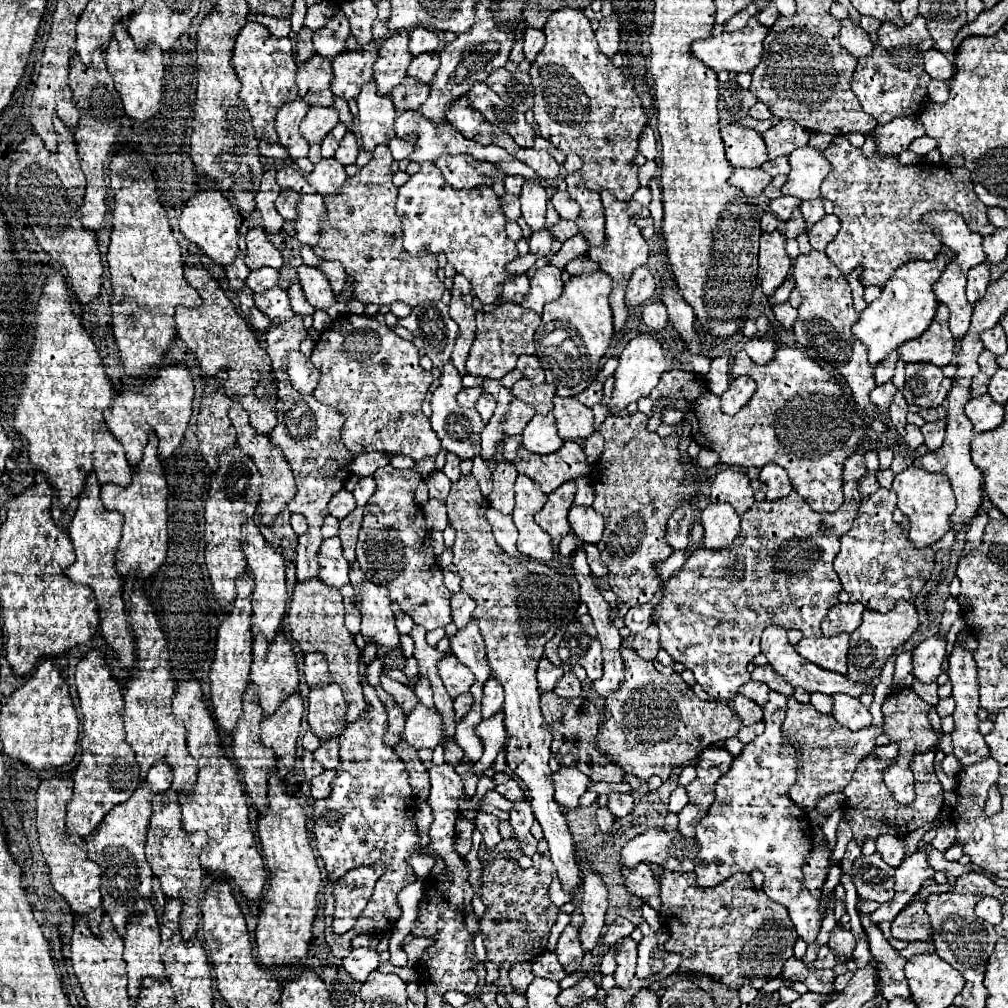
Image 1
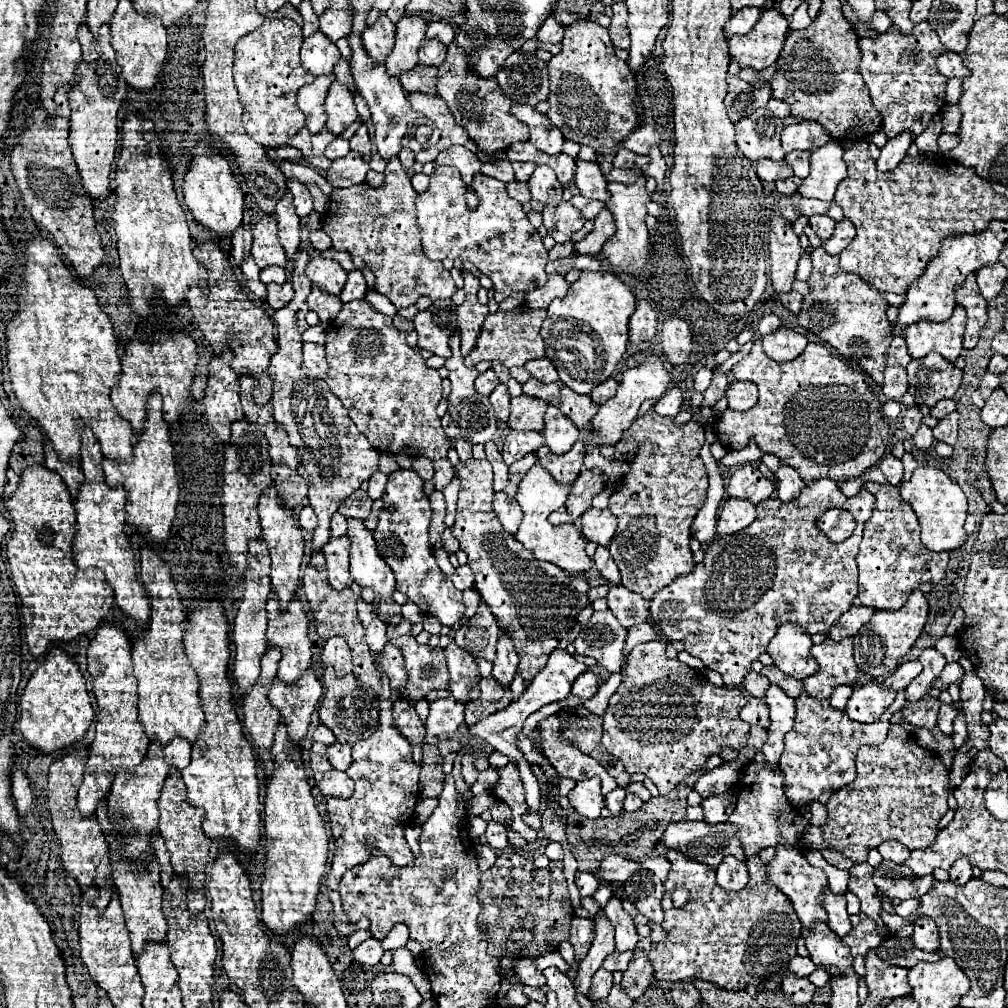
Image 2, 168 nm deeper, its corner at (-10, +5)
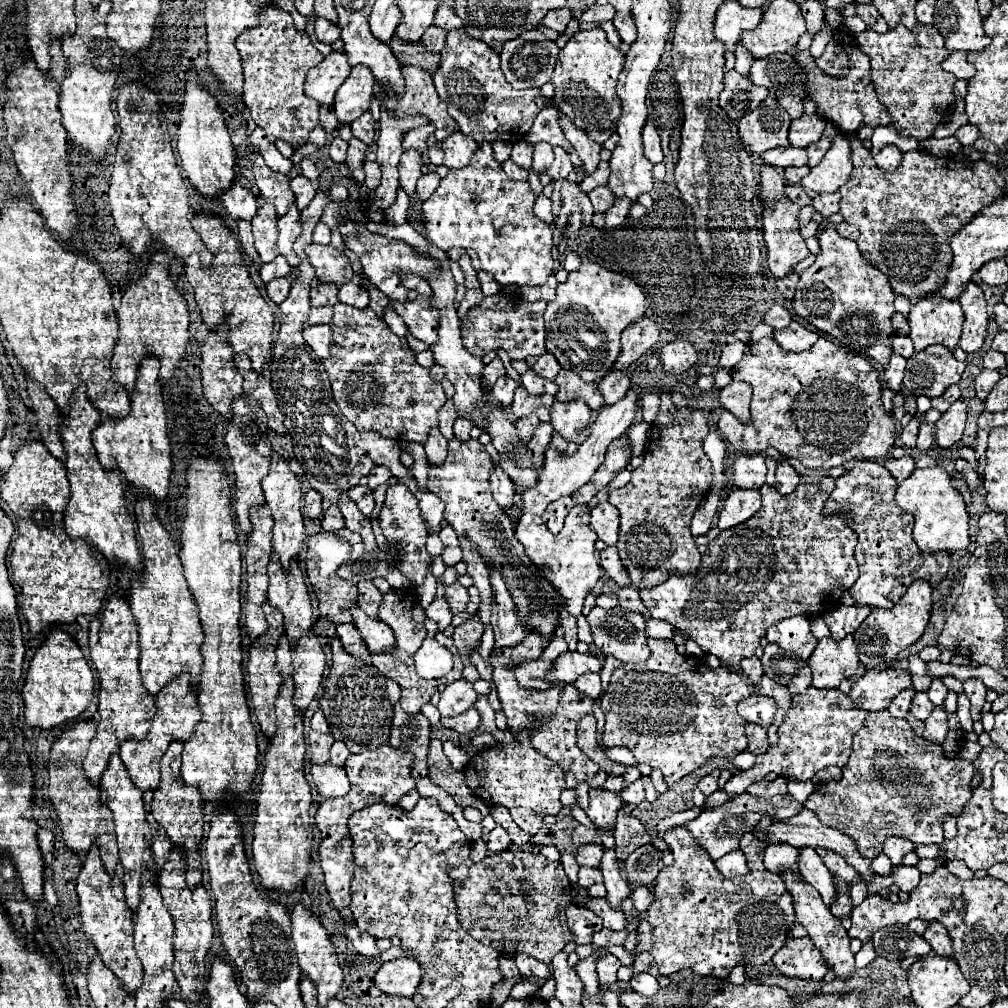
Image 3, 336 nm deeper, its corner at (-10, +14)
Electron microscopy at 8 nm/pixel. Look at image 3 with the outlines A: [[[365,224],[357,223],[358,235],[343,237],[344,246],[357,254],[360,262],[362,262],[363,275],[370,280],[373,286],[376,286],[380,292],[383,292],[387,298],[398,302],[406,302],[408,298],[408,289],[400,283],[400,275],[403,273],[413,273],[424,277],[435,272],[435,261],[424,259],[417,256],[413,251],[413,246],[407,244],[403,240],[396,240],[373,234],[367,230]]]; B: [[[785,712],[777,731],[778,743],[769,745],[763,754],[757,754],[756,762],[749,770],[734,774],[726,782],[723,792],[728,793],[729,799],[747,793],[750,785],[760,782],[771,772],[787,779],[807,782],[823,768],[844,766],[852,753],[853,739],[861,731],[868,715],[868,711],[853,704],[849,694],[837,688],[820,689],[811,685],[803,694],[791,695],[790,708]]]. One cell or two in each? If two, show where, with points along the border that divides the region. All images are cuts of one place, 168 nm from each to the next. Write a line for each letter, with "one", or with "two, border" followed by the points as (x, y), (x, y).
A: one
B: one

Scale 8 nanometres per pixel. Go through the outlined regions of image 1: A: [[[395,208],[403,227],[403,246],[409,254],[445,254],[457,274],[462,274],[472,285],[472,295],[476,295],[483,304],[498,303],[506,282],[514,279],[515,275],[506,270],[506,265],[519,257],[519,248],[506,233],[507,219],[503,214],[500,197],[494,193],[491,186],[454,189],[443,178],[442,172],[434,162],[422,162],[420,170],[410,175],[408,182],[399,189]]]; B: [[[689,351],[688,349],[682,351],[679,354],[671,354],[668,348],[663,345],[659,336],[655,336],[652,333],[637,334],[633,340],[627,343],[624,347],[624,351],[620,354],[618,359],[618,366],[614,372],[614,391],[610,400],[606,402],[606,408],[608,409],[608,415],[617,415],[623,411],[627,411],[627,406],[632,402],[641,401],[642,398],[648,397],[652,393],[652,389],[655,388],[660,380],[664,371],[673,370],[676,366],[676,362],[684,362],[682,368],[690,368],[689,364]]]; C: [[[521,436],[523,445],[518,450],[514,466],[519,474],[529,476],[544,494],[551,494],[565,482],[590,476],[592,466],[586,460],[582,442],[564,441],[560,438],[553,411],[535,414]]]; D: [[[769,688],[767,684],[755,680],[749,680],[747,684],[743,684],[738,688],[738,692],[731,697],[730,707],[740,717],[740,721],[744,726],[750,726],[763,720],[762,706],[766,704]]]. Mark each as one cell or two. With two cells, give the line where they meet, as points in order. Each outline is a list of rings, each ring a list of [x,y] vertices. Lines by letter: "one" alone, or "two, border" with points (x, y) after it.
A: one
B: one
C: two, border (564, 441), (554, 452), (545, 454), (530, 452), (523, 444)
D: two, border (737, 693), (745, 695), (760, 707)

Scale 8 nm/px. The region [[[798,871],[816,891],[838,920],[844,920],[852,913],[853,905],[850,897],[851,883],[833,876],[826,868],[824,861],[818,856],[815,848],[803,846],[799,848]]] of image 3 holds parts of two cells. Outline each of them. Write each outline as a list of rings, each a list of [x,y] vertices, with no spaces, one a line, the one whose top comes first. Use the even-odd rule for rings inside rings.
[[[808,846],[799,848],[798,871],[801,877],[804,877],[813,888],[816,888],[824,904],[830,908],[835,901],[836,885],[833,875],[816,853],[815,848]]]
[[[833,877],[836,885],[836,896],[830,909],[832,911],[832,915],[842,921],[844,918],[851,915],[853,909],[852,899],[850,897],[851,883],[845,882],[840,877]]]

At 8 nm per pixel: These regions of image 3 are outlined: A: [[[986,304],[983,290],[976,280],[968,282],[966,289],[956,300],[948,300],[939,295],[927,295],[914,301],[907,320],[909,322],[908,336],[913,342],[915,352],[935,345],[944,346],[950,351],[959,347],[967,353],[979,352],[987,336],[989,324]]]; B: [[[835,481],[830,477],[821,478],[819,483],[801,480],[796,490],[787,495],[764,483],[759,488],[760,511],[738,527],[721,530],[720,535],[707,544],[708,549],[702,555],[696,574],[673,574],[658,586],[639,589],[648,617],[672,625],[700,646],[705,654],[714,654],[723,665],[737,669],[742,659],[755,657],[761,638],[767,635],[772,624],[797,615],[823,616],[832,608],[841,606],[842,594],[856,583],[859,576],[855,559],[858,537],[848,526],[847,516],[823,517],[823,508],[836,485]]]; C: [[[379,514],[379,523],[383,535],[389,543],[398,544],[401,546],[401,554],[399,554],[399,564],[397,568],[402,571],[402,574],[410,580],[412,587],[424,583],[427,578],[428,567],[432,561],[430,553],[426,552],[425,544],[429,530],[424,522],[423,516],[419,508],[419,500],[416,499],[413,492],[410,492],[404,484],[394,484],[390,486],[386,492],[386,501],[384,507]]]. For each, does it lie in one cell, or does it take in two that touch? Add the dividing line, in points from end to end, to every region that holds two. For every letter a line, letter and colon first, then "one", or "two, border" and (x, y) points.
A: two, border (957, 299), (964, 318), (957, 343), (958, 346)
B: one
C: one

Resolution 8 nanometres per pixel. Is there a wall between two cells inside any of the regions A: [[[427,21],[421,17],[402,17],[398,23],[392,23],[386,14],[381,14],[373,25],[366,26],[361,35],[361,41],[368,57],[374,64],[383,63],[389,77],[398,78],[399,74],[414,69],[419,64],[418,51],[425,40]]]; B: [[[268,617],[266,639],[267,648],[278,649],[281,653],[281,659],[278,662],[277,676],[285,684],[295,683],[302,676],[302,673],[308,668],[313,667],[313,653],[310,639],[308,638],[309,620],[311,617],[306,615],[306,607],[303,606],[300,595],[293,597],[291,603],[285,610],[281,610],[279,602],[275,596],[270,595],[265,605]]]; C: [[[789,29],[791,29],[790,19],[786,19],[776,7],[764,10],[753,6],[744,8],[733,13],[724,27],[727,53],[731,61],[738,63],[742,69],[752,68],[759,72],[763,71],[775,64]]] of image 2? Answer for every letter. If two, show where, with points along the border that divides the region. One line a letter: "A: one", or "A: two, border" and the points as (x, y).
A: two, border (395, 24), (393, 46), (383, 62)
B: one
C: two, border (762, 10), (748, 32), (736, 33), (727, 38)

